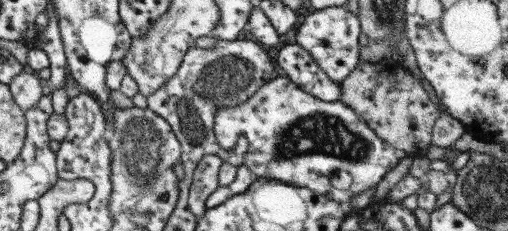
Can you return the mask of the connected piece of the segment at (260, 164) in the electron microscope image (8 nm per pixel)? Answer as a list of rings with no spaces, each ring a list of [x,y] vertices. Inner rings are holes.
[[[289,77],[271,79],[243,104],[222,106],[216,111],[215,118],[220,121],[220,129],[215,132],[217,144],[225,150],[232,150],[237,139],[243,135],[248,141],[243,165],[248,166],[255,176],[270,178],[291,186],[310,188],[344,206],[351,202],[356,194],[377,186],[382,178],[399,164],[403,155],[398,153],[394,146],[381,140],[367,123],[339,99],[325,102],[315,98]],[[337,170],[345,170],[352,176],[352,183],[347,190],[333,186],[331,178],[337,176]]]

